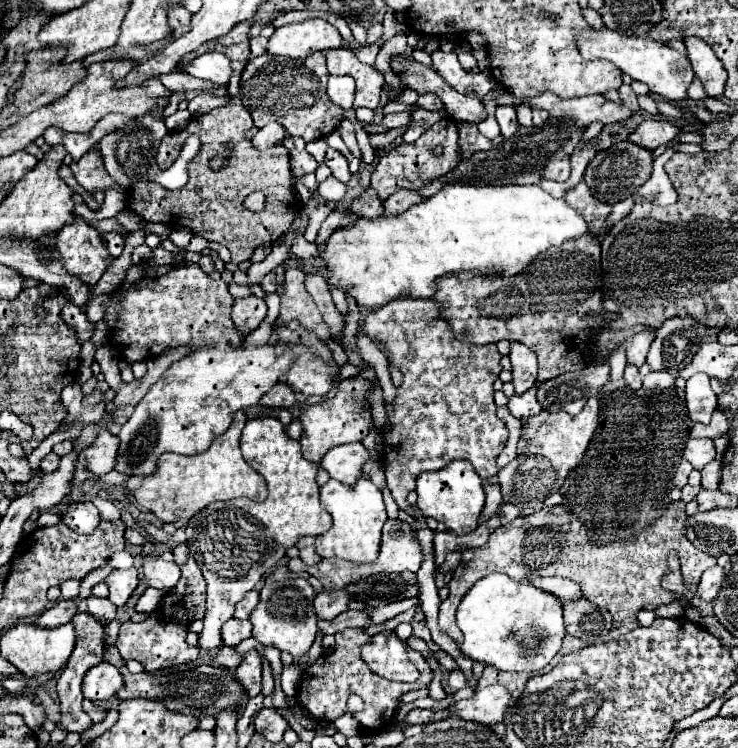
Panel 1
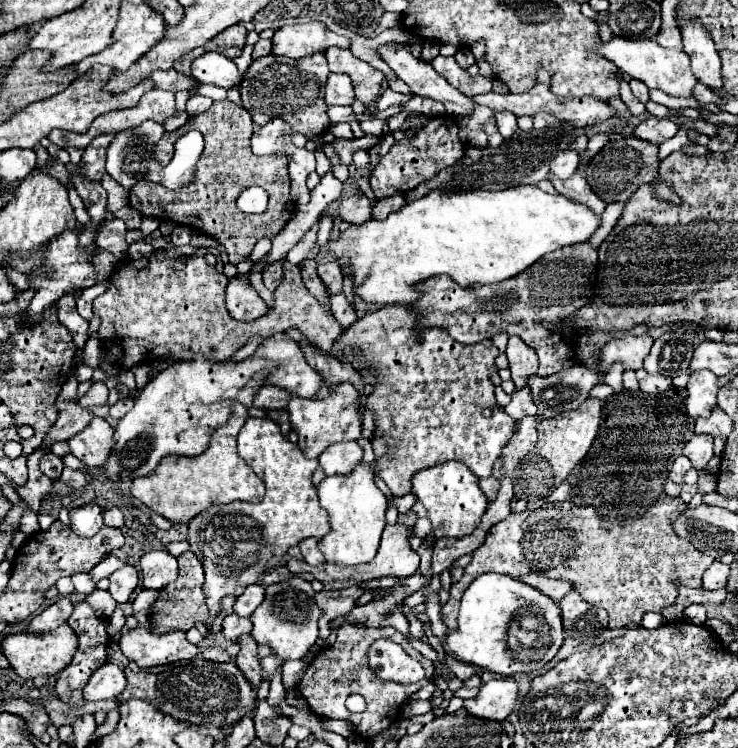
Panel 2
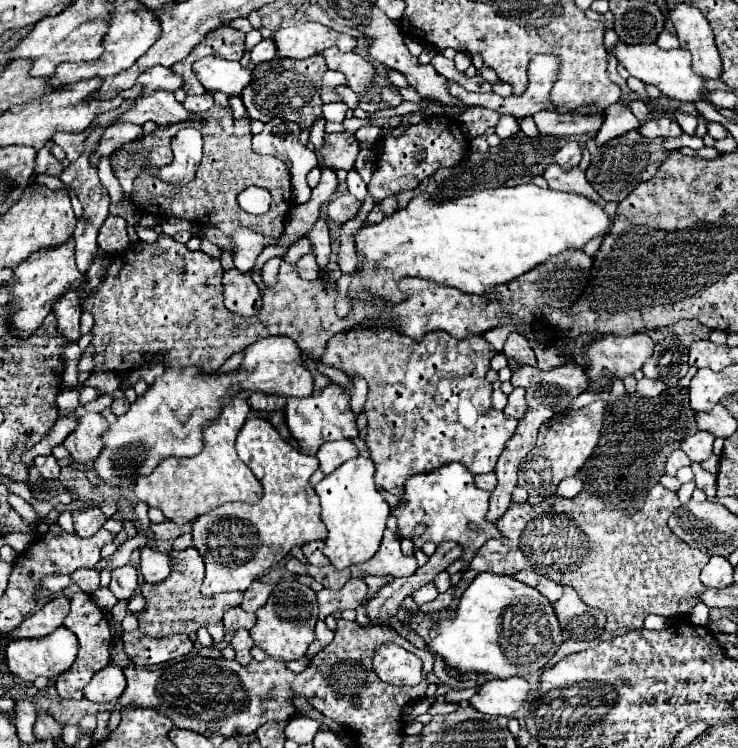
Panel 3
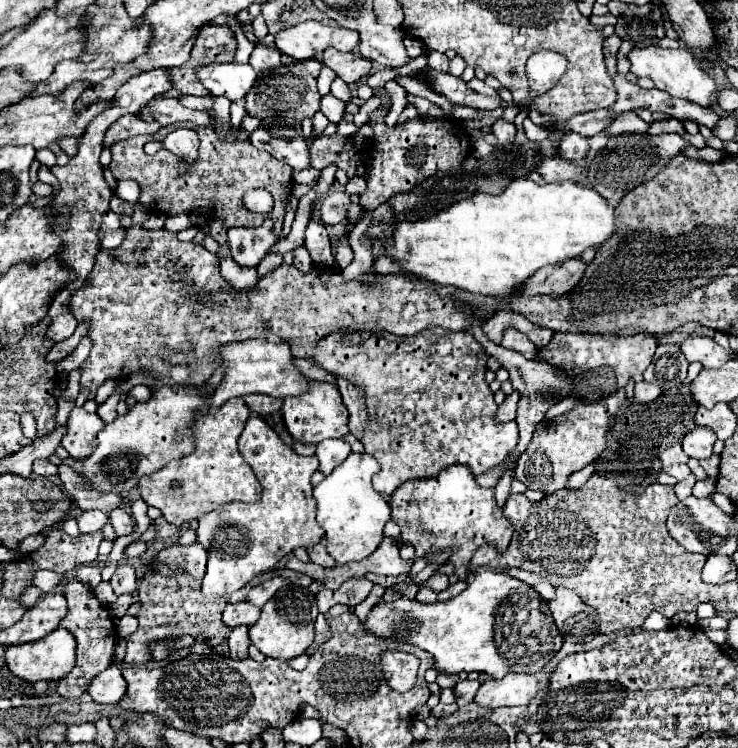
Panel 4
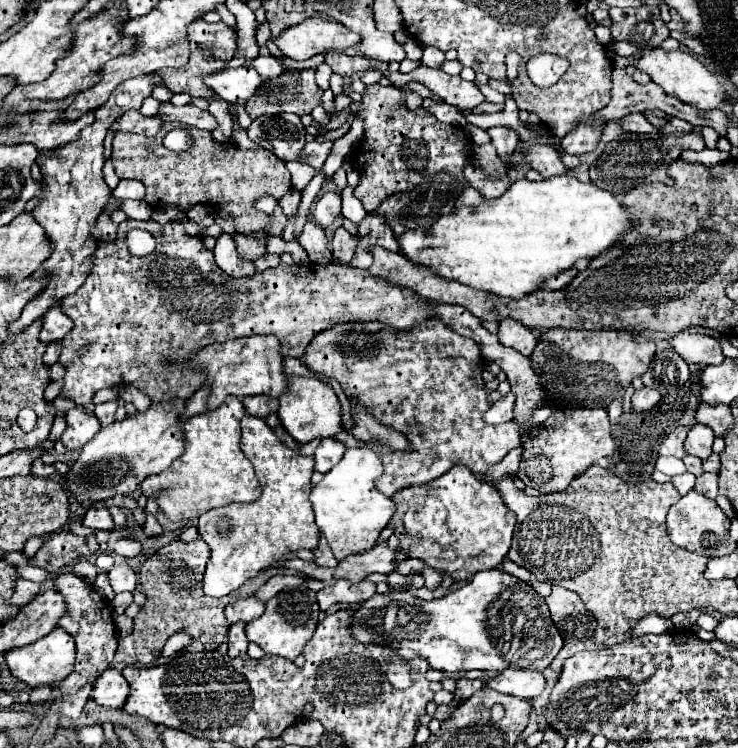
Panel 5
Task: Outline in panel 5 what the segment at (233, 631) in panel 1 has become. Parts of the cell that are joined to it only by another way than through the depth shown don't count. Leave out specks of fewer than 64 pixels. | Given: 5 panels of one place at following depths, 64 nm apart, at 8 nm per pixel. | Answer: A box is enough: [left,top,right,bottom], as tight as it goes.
[224,596,264,624]

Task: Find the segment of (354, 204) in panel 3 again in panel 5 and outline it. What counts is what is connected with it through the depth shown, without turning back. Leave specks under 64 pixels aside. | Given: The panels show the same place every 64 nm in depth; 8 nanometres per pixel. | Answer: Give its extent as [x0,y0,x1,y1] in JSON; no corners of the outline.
[312,192,342,228]

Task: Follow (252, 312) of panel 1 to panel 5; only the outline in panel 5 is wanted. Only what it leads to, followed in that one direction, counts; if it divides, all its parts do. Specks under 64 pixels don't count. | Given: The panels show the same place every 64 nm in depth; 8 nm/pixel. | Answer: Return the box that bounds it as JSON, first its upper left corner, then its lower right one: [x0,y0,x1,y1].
[214,234,256,278]

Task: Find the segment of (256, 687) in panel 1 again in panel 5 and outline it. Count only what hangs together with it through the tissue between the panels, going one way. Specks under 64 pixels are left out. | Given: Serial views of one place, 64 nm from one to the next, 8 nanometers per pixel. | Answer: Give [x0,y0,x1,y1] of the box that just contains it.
[228,624,248,658]

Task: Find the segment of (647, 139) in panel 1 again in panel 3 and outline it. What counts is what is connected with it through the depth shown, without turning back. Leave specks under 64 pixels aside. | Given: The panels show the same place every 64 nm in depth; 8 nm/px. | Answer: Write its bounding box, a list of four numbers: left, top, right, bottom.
[638,116,682,138]

